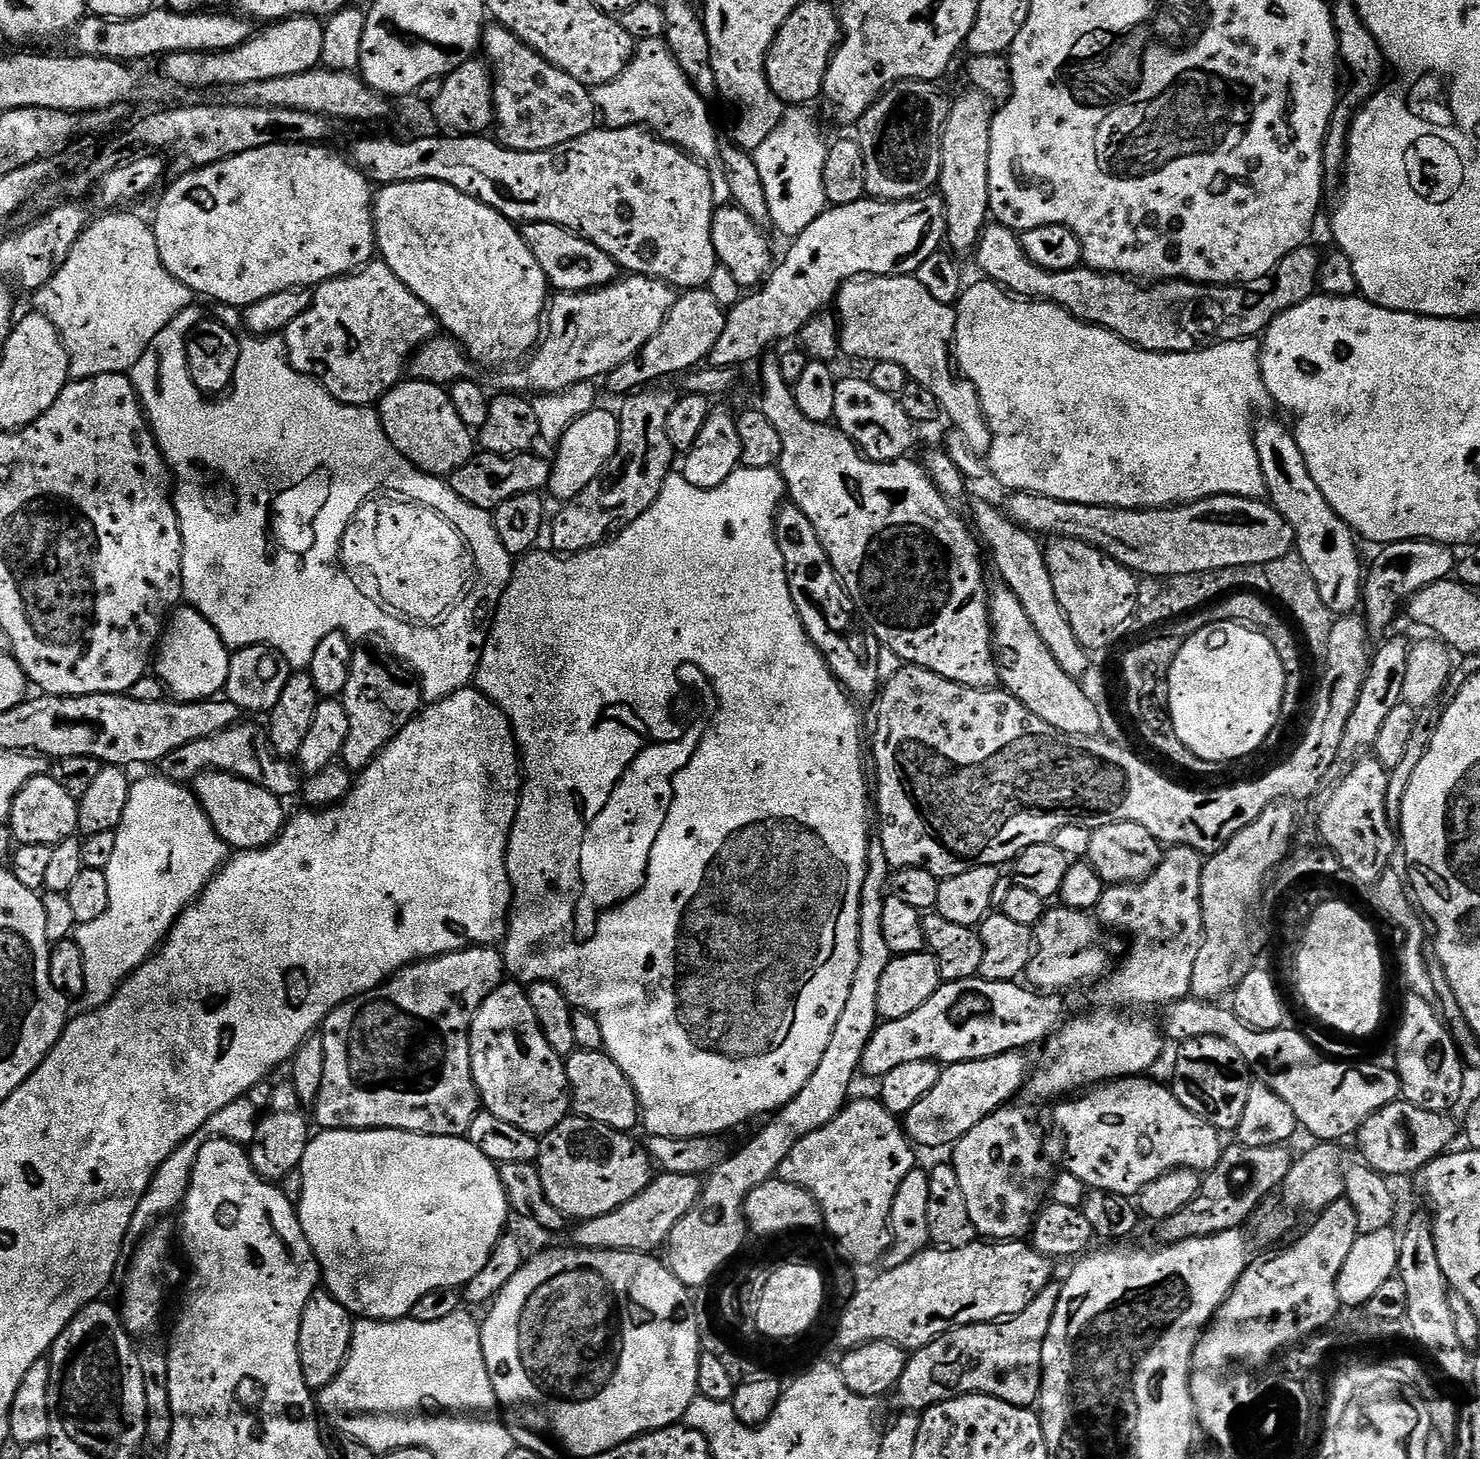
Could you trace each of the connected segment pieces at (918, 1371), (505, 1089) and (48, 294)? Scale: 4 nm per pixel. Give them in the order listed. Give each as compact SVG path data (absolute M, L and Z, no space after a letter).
M1053 1282L1035 1293L1030 1306L1026 1306L1026 1310L1022 1310L1014 1317L991 1324L967 1324L961 1328L953 1328L951 1332L937 1336L925 1348L915 1349L909 1355L908 1365L894 1389L894 1397L896 1396L897 1402L901 1404L901 1409L920 1414L925 1408L933 1408L944 1400L969 1394L993 1396L1019 1408L1032 1408L1040 1399L1042 1346L1050 1330L1050 1322L1054 1318L1059 1297L1060 1284Z
M502 983L490 993L472 1019L472 1032L468 1037L472 1077L480 1094L480 1103L486 1111L498 1114L498 1118L518 1126L518 1130L526 1130L530 1135L541 1138L569 1116L572 1093L568 1090L565 1061L550 1050L550 1042L546 1042L538 1026L538 1018L534 1018L534 1010L530 1010L528 993L519 983Z
M112 210L101 220L89 225L66 262L50 278L45 288L34 293L35 311L41 312L59 330L68 351L68 374L72 380L85 380L102 374L131 373L133 366L146 354L150 342L174 322L184 308L193 307L194 294L162 262L158 242L152 233L152 225L146 219L135 216L132 210Z

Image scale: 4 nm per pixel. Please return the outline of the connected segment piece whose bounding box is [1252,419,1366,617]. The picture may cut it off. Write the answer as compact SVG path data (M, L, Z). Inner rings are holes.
M1276 420L1255 421L1252 429L1254 444L1258 450L1258 462L1262 462L1262 478L1266 482L1267 499L1273 508L1286 518L1294 530L1295 555L1306 562L1322 602L1337 617L1355 613L1362 604L1362 589L1366 579L1365 565L1360 565L1360 552L1356 549L1358 537L1345 520L1326 502L1318 482L1310 478L1306 458L1298 446L1293 429Z

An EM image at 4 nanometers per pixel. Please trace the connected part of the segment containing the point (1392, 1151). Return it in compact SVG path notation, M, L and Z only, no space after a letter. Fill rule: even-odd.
M1403 1098L1390 1102L1390 1106L1382 1106L1360 1128L1358 1141L1360 1140L1360 1152L1363 1163L1367 1164L1375 1172L1380 1172L1383 1176L1395 1178L1395 1176L1408 1176L1419 1173L1432 1160L1437 1160L1439 1156L1445 1155L1453 1147L1458 1136L1458 1124L1451 1120L1452 1116L1443 1112L1427 1112Z

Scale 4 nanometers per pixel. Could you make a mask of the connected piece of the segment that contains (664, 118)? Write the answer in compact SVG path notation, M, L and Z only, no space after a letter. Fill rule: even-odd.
M663 39L641 40L637 43L632 61L616 80L595 85L591 89L599 119L609 128L643 126L661 140L681 148L700 161L710 174L714 202L718 206L732 204L730 181L726 179L724 164L720 161L722 141L716 137L712 116L708 113L709 101L701 96L690 78L678 66L674 54Z

